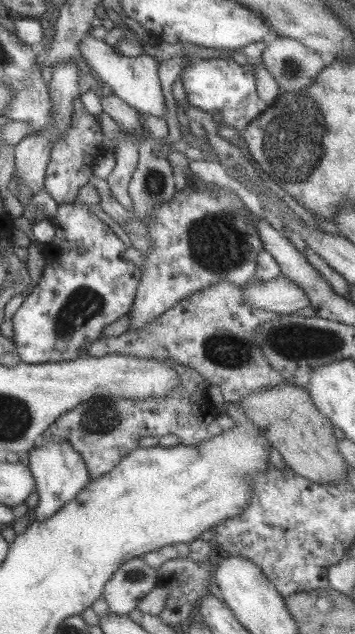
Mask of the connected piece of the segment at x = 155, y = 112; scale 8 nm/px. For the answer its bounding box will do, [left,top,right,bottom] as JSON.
[80,34,165,120]

